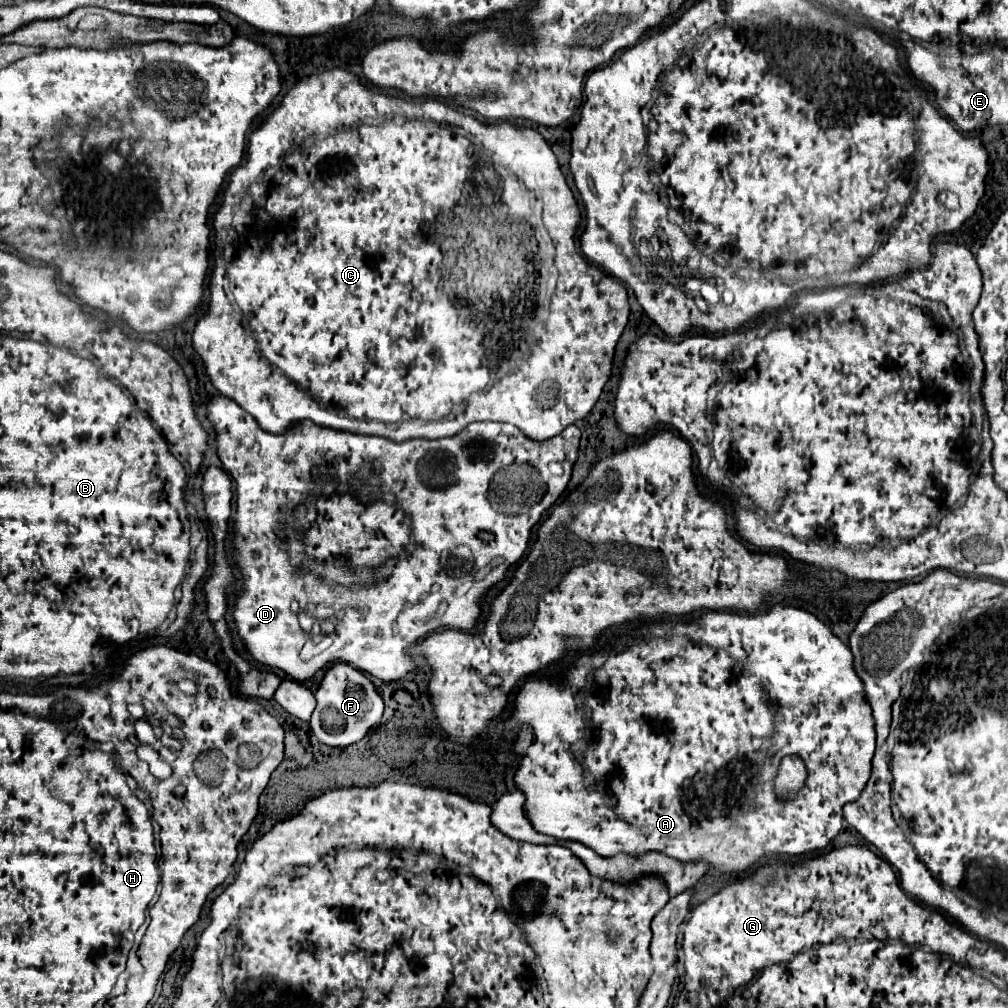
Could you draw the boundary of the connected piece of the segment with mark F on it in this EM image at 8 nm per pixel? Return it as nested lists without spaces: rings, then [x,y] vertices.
[[[332,664],[326,670],[314,698],[316,708],[310,718],[310,728],[316,734],[316,738],[328,746],[350,746],[362,740],[364,734],[376,722],[380,722],[384,712],[384,702],[376,692],[376,686],[364,672],[352,668],[350,664]]]

